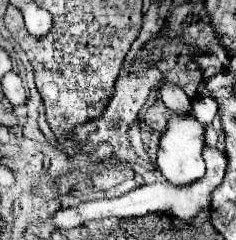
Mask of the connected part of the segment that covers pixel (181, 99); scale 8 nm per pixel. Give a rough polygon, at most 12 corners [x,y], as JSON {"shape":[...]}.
{"shape":[[175,85],[161,87],[173,113],[191,115],[191,99]]}

